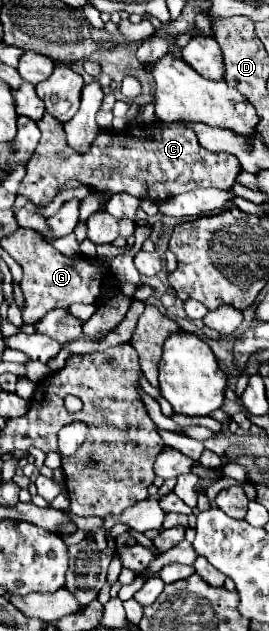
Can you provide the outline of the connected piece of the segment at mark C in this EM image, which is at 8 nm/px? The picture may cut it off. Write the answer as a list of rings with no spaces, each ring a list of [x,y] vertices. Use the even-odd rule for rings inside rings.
[[[44,114],[42,120],[38,120],[38,128],[42,132],[40,144],[36,152],[32,154],[30,162],[26,164],[26,176],[20,184],[18,194],[24,194],[30,202],[46,206],[52,202],[56,188],[64,184],[66,180],[80,180],[82,184],[94,186],[96,190],[104,190],[108,194],[118,194],[118,192],[128,192],[138,198],[148,198],[154,202],[164,202],[172,196],[190,192],[194,188],[230,188],[240,172],[240,162],[236,156],[226,154],[226,152],[208,152],[198,144],[196,134],[186,128],[186,126],[164,126],[164,124],[150,124],[150,126],[126,126],[128,129],[109,130],[98,133],[96,140],[92,143],[92,148],[84,156],[78,152],[72,152],[66,144],[66,134],[64,134],[64,124],[60,120],[54,120],[50,114]]]

